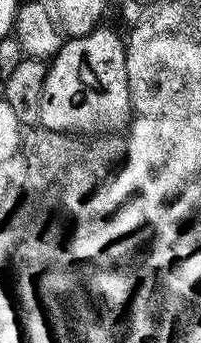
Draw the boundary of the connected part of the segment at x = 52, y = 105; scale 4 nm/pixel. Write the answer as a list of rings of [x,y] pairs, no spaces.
[[[96,27],[85,35],[64,40],[59,53],[50,58],[45,91],[41,91],[42,128],[76,135],[115,135],[128,128],[133,106],[127,82],[125,41],[113,30],[103,28]]]

